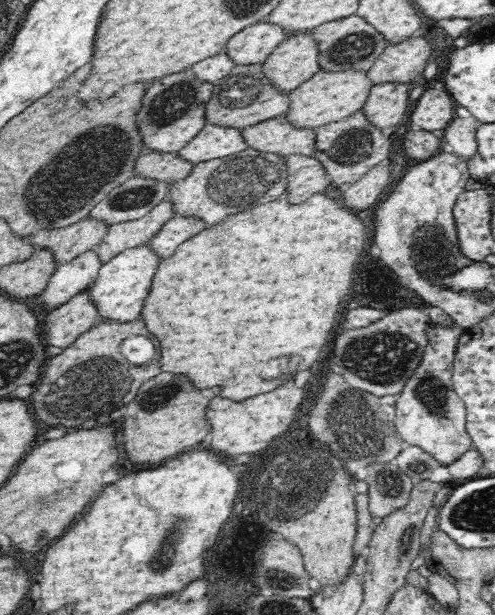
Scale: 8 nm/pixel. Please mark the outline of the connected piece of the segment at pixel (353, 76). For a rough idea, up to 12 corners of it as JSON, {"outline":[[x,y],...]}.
{"outline":[[321,69],[290,91],[287,117],[314,128],[365,108],[370,70]]}

